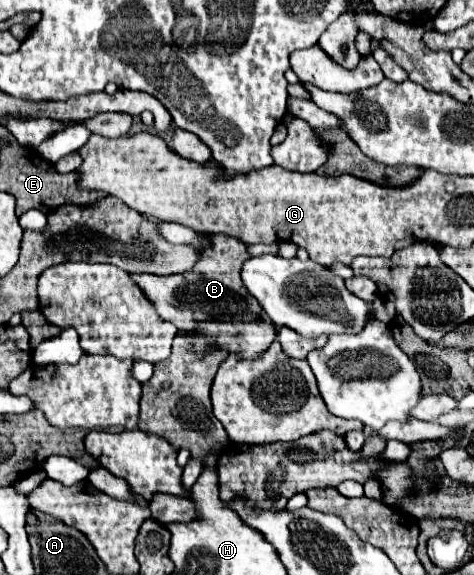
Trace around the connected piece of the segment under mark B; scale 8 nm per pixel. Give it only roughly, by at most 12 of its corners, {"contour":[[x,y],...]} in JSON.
{"contour":[[220,233],[200,263],[168,277],[132,275],[162,319],[258,321],[240,279],[246,243]]}

